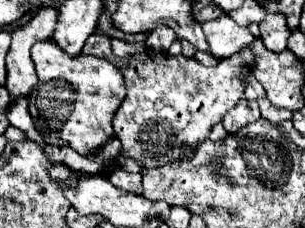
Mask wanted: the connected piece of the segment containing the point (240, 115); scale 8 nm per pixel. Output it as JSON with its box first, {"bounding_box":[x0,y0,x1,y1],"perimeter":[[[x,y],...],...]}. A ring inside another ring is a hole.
{"bounding_box":[223,99,261,133],"perimeter":[[[243,99],[243,101],[239,101],[239,105],[235,105],[235,109],[231,109],[231,113],[227,113],[223,127],[225,127],[229,133],[235,133],[235,131],[239,131],[241,127],[245,127],[245,125],[257,121],[257,119],[261,119],[259,105],[257,105],[255,101]]]}

